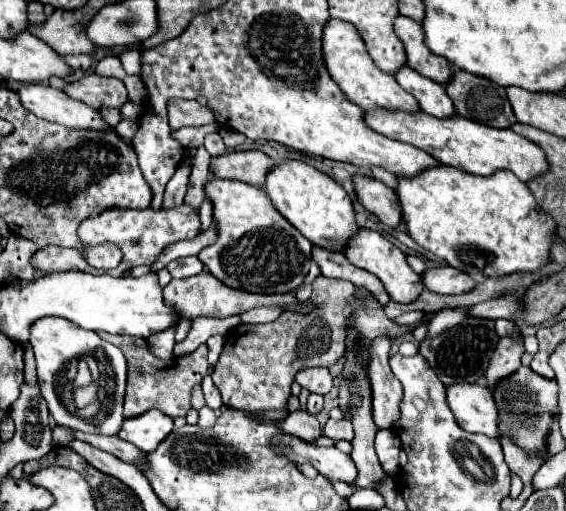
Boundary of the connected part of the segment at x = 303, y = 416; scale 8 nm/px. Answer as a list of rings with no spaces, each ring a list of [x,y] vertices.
[[[306,411],[289,413],[288,417],[280,423],[281,429],[296,435],[308,442],[317,440],[321,436],[320,424],[315,415]]]

